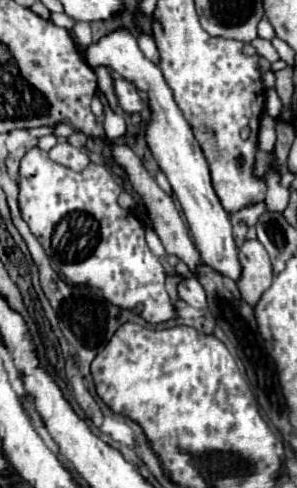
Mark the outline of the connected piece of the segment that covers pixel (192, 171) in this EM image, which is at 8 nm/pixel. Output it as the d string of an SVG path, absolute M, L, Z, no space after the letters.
M119 29L107 37L103 37L99 43L89 45L87 49L87 63L95 69L99 65L111 67L115 73L119 73L123 79L137 85L137 89L143 89L149 97L149 125L147 125L147 143L149 149L159 163L161 171L167 175L173 195L177 203L181 205L185 219L189 223L189 229L193 233L195 245L201 253L201 259L205 265L213 267L217 273L239 281L243 267L239 263L239 249L233 239L233 225L231 215L221 205L213 183L211 183L211 171L207 165L207 159L203 155L203 149L199 141L193 135L193 129L189 121L183 117L181 109L173 101L173 93L169 91L169 85L163 79L163 73L159 67L155 67L139 49L137 39L127 31Z

